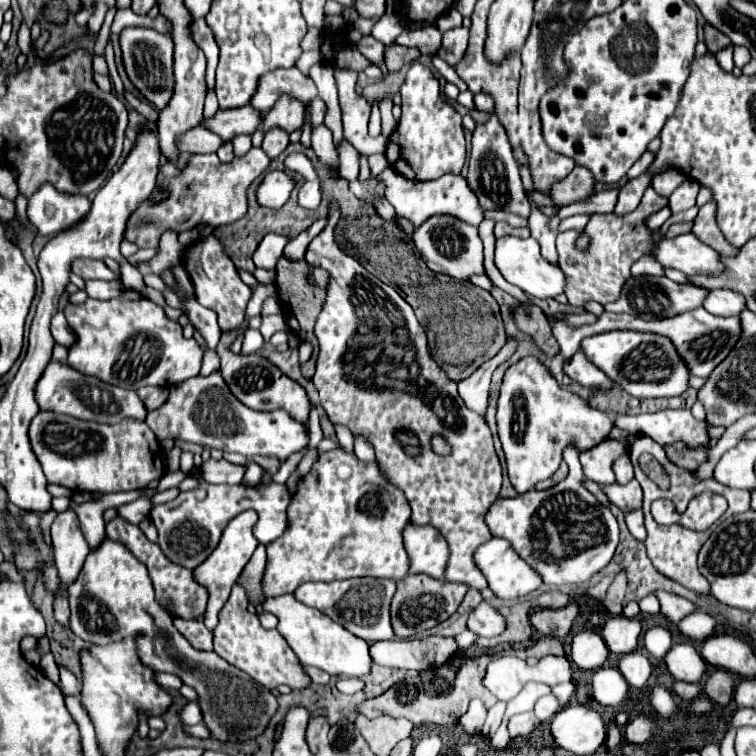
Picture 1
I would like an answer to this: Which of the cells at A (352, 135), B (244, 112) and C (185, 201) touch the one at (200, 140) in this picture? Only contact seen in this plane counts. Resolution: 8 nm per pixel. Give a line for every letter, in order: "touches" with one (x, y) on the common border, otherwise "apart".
A: apart
B: touches (214, 132)
C: touches (203, 153)

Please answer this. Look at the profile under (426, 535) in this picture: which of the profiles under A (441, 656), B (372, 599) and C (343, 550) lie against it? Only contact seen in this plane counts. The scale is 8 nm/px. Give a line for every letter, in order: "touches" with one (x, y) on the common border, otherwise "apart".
A: apart
B: apart
C: touches (405, 548)

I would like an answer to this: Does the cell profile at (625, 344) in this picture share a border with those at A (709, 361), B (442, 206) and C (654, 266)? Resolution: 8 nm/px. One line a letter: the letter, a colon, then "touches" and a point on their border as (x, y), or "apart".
A: touches (648, 332)
B: apart
C: apart

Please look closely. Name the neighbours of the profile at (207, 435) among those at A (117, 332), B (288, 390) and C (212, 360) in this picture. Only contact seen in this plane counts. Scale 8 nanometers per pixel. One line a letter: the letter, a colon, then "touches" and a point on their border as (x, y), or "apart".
A: touches (184, 381)
B: touches (256, 409)
C: touches (209, 374)

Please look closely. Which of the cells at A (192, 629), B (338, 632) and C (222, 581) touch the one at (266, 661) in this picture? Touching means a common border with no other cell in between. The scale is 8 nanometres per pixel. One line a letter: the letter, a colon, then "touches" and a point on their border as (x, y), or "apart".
A: touches (212, 640)
B: touches (290, 647)
C: touches (223, 606)

